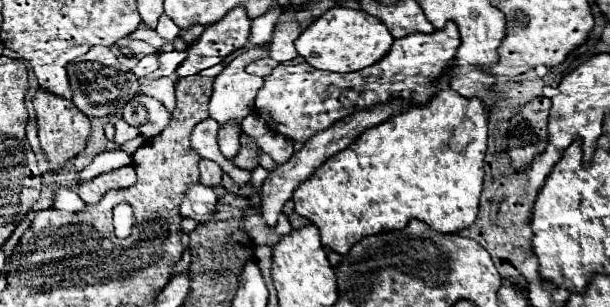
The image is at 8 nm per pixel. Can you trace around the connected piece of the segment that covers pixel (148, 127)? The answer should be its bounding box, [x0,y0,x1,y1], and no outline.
[123,94,169,138]

